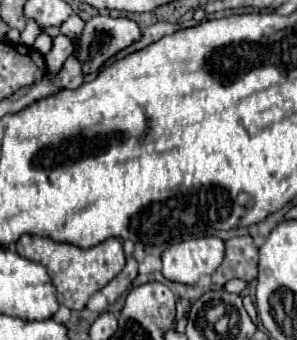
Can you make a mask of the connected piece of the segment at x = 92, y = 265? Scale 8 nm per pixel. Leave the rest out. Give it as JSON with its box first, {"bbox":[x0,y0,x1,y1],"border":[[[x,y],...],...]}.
{"bbox":[17,236,125,310],"border":[[[21,236],[17,240],[17,252],[33,262],[41,262],[55,288],[57,288],[57,300],[59,304],[67,306],[69,310],[83,310],[87,300],[91,298],[93,292],[101,290],[109,280],[113,280],[125,266],[125,254],[123,254],[123,244],[119,238],[109,238],[93,248],[79,248],[73,244],[61,244],[53,242],[51,238],[41,238],[41,236]]]}

